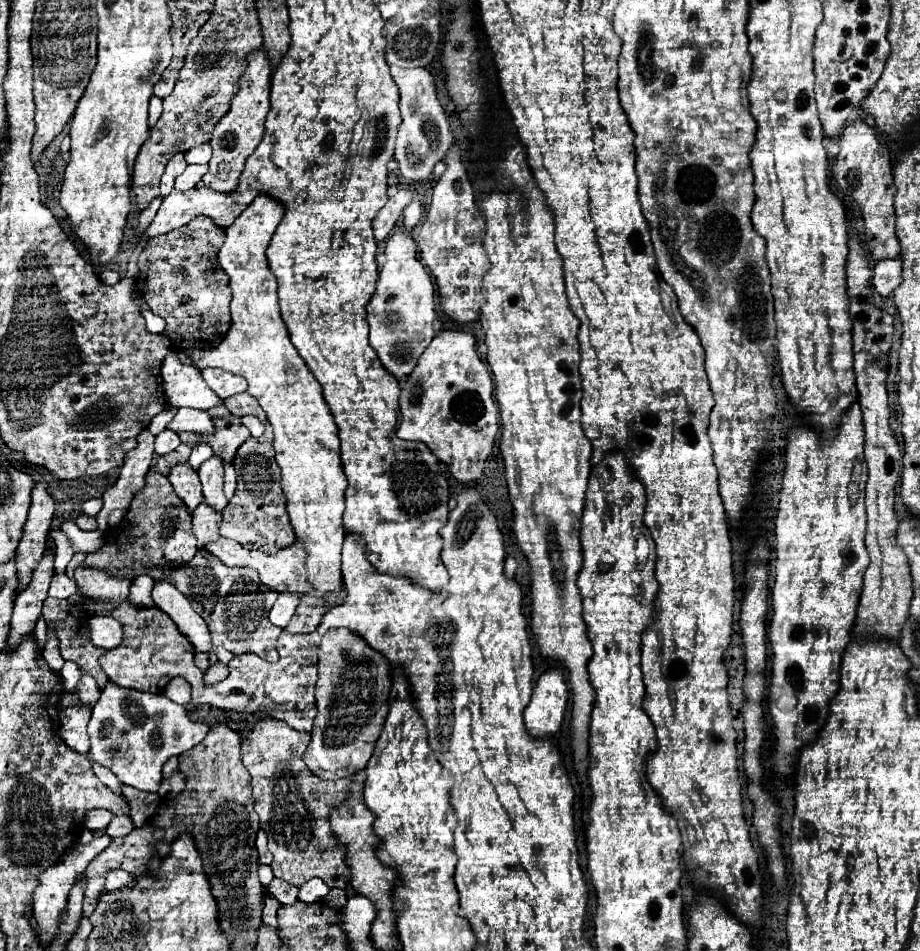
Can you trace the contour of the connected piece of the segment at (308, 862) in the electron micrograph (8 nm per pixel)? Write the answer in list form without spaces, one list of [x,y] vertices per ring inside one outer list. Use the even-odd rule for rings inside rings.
[[[268,720],[268,724],[260,724],[260,732],[256,732],[256,736],[248,736],[248,740],[242,738],[242,762],[252,776],[254,810],[260,816],[260,828],[268,836],[268,850],[274,856],[270,866],[276,878],[296,884],[298,888],[310,878],[322,878],[332,888],[346,888],[346,884],[350,882],[350,870],[348,870],[350,866],[346,864],[344,844],[340,844],[340,840],[334,840],[332,836],[330,814],[342,802],[348,800],[348,788],[352,786],[352,778],[340,778],[330,782],[314,776],[302,760],[302,754],[308,744],[310,744],[308,732],[296,732],[294,728],[290,728],[280,720]]]

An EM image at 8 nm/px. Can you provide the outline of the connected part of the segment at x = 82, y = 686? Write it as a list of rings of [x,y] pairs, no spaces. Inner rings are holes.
[[[84,674],[80,678],[80,684],[76,686],[76,696],[80,698],[80,704],[84,704],[86,708],[92,708],[100,698],[100,688],[90,674]]]

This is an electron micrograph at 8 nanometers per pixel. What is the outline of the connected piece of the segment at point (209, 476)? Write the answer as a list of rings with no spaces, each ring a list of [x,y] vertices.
[[[220,456],[208,458],[200,470],[198,470],[200,482],[202,482],[202,492],[204,500],[218,512],[222,512],[228,504],[228,500],[222,494],[222,478],[224,478],[224,460]]]

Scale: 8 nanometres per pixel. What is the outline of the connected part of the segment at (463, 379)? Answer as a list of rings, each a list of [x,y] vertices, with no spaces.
[[[442,328],[432,338],[430,346],[420,356],[412,374],[400,380],[400,412],[402,424],[398,436],[404,440],[424,442],[444,464],[450,464],[450,472],[456,480],[468,484],[482,476],[486,458],[492,454],[494,440],[498,434],[498,402],[494,400],[492,378],[486,364],[476,352],[476,338],[470,330]]]

